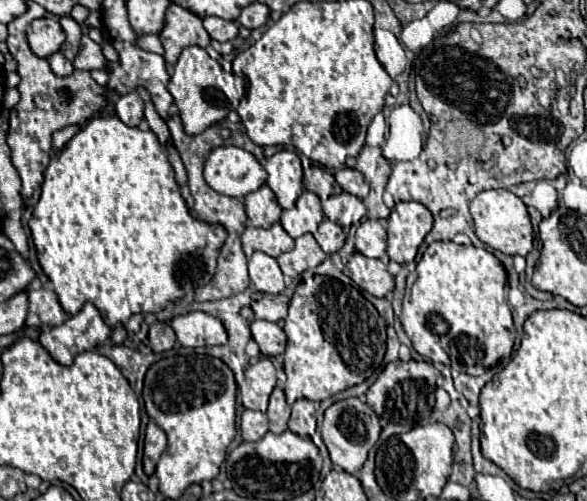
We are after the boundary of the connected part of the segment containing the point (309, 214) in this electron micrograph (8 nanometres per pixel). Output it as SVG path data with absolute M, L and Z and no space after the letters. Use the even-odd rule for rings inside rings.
M304 191L296 205L288 211L282 211L282 217L280 217L280 225L284 227L284 231L290 235L290 237L300 237L304 233L314 234L320 221L322 221L322 207L320 207L320 199L316 193L310 193L310 191Z

